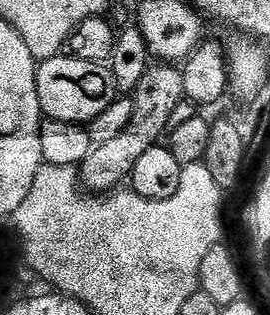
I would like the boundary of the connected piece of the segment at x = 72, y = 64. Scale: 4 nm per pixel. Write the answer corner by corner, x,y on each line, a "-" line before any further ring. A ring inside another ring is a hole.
60,54
38,65
37,98
46,119
86,126
115,101
117,89
110,67

